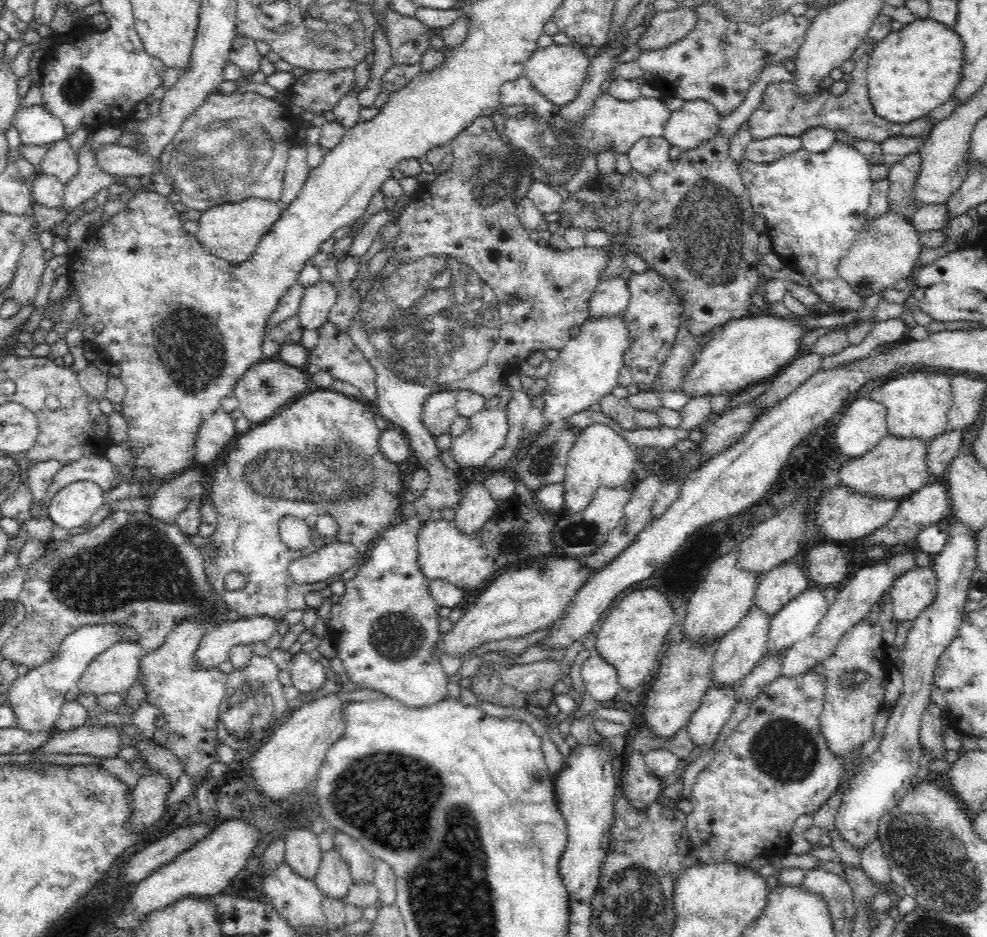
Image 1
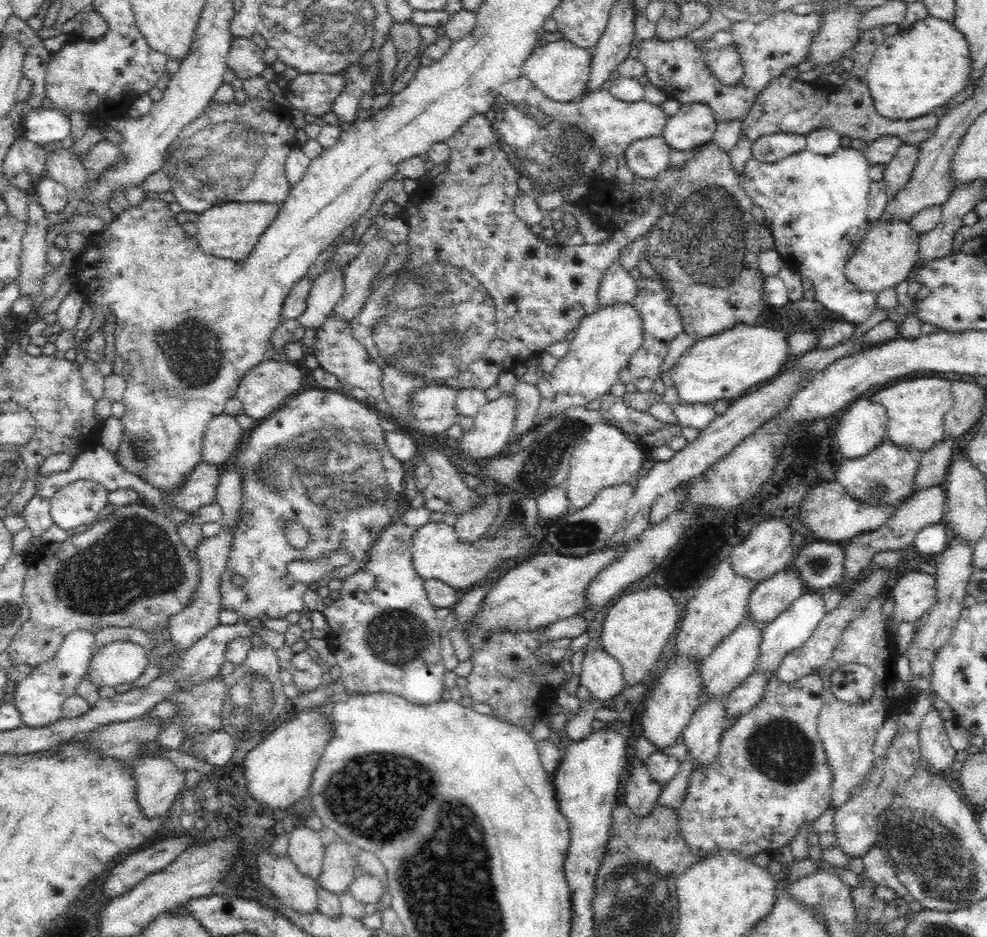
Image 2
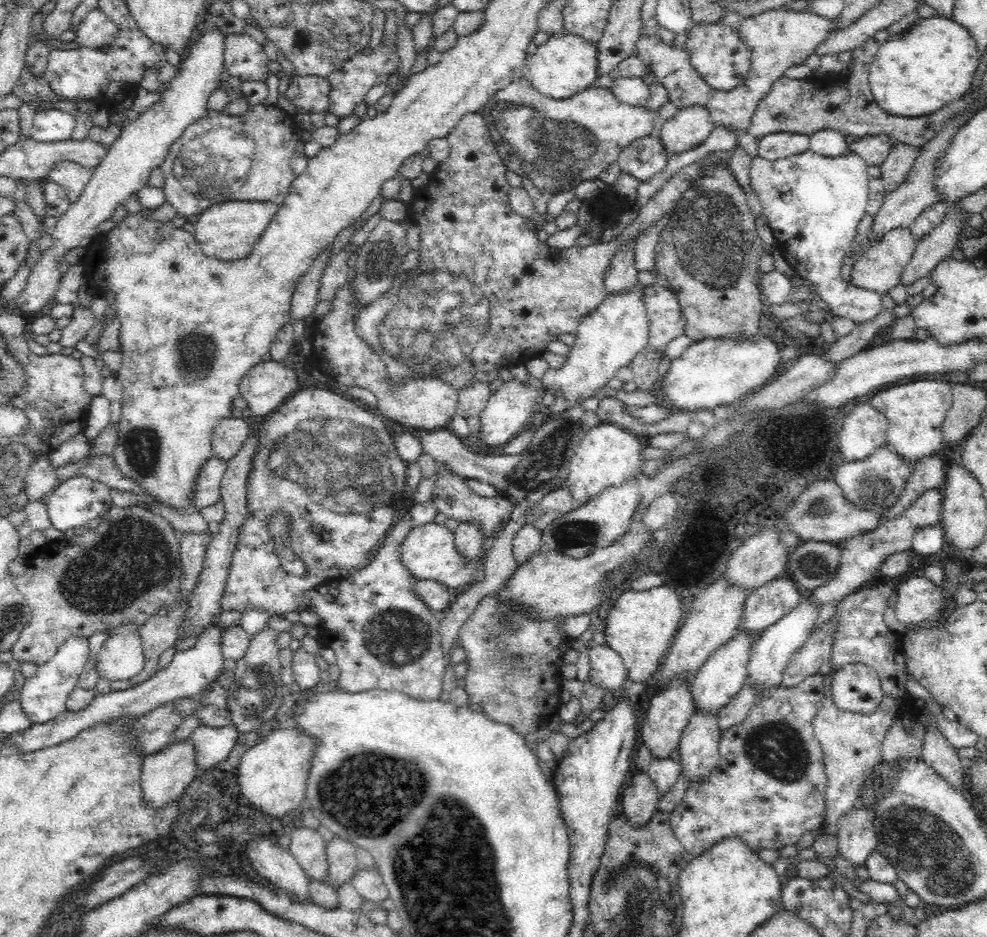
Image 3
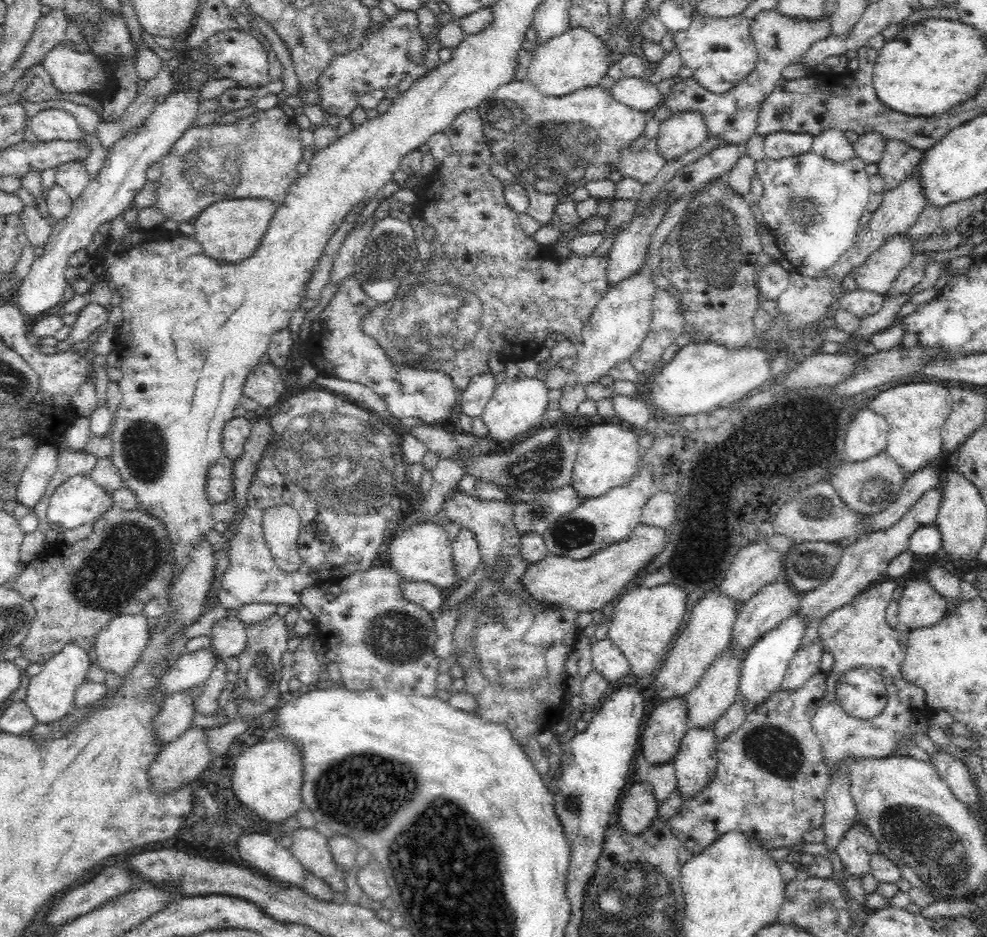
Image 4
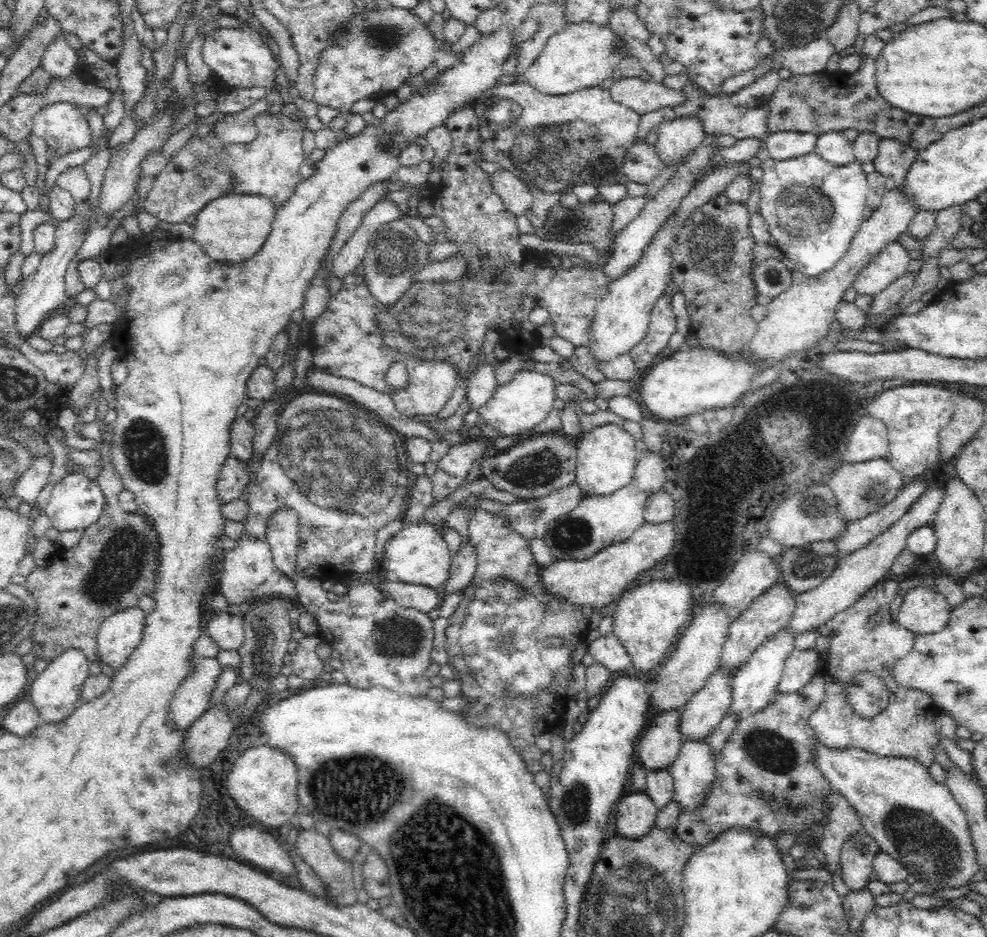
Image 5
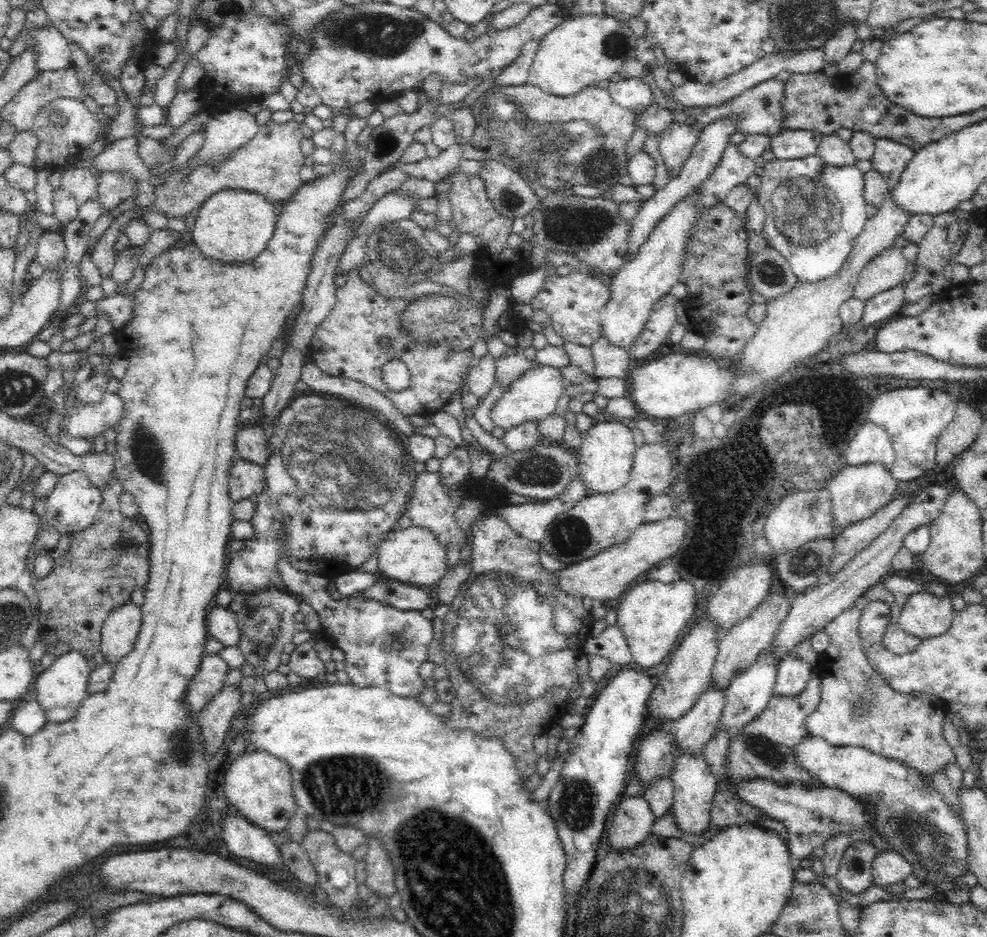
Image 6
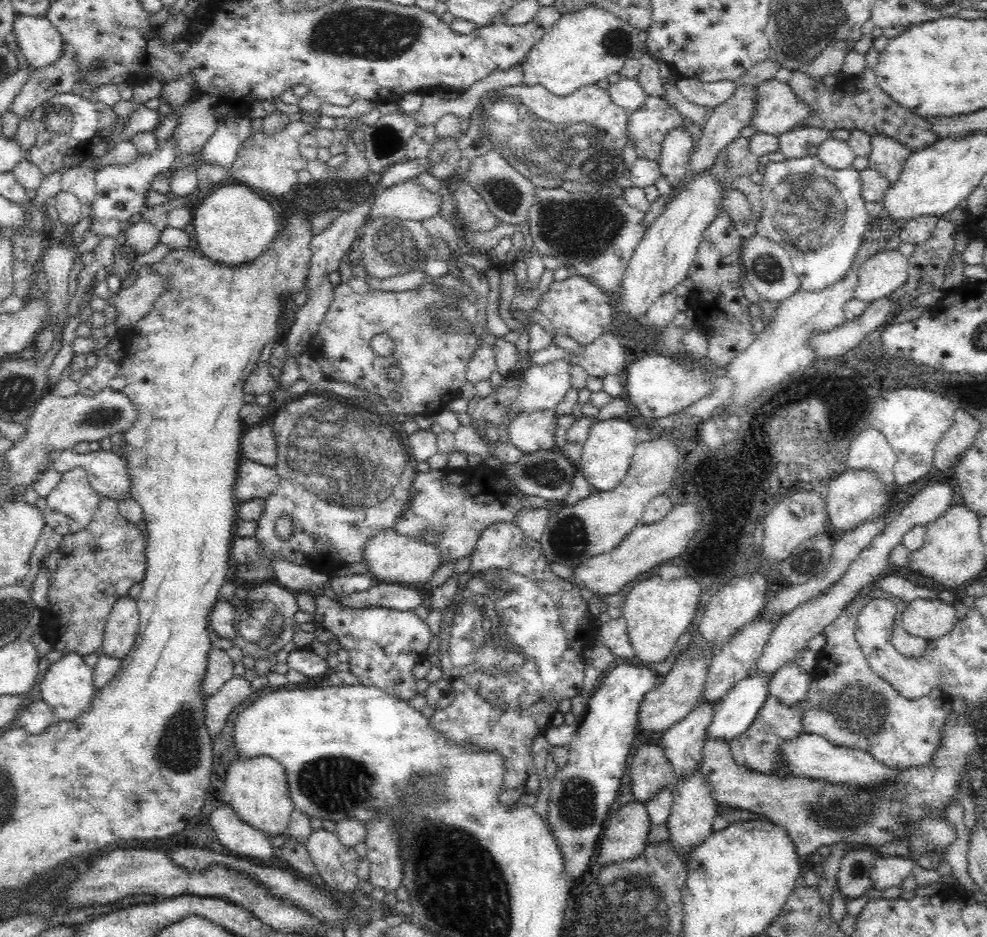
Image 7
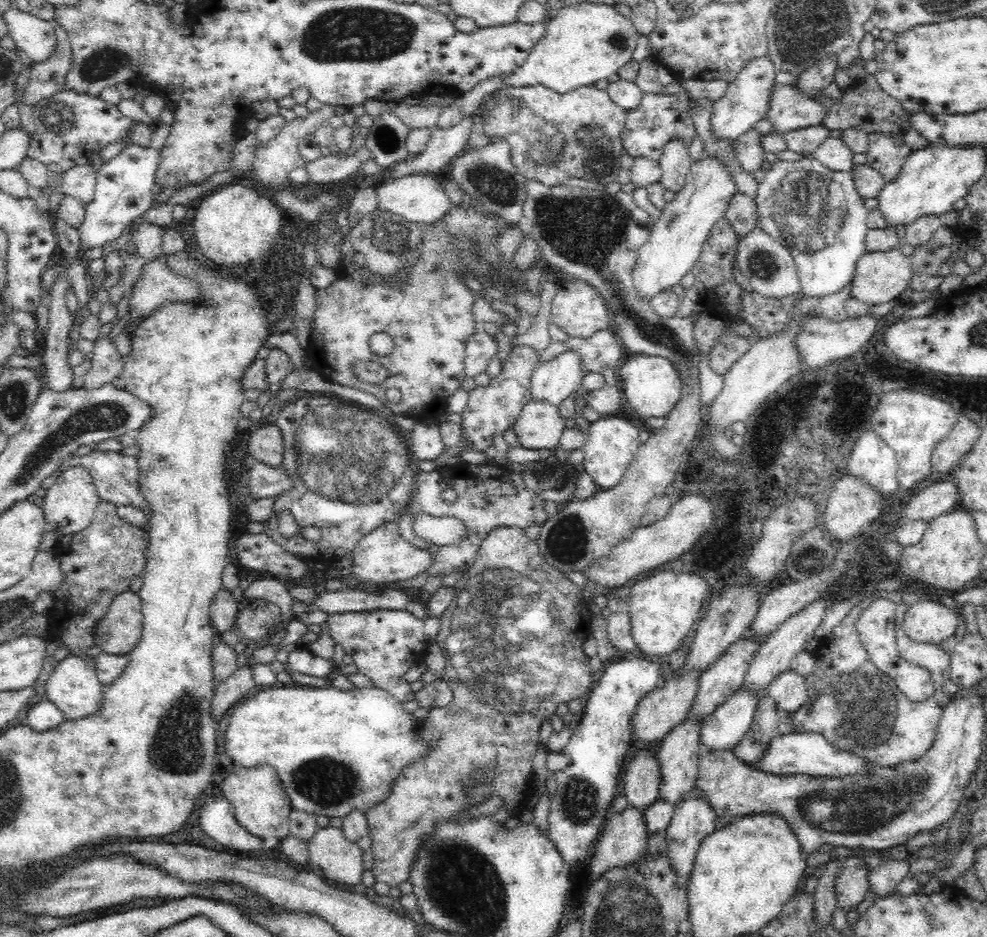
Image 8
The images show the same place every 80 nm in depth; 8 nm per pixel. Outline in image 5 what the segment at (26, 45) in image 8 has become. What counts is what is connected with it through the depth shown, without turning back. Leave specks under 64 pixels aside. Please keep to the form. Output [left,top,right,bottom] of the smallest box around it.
[41,36,92,82]

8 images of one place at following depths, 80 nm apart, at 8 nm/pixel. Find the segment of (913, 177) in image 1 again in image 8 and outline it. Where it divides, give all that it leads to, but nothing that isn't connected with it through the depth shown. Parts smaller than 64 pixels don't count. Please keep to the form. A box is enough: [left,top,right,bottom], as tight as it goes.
[867,133,913,183]

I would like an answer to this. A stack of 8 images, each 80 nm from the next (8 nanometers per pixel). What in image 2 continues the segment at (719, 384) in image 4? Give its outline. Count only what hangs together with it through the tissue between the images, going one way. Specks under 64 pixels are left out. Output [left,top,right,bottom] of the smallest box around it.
[672,325,792,404]

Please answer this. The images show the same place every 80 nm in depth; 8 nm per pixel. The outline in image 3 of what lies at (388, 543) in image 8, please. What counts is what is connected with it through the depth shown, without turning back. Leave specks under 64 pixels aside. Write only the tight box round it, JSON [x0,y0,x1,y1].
[402,523,486,588]

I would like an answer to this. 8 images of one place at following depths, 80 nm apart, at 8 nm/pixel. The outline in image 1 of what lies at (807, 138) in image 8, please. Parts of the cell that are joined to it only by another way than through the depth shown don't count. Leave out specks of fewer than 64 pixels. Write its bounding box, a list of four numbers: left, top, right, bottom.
[742,135,801,164]

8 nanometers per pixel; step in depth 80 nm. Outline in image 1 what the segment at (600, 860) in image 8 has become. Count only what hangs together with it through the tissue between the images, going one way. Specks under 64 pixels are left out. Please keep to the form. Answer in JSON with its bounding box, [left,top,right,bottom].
[625,749,661,810]

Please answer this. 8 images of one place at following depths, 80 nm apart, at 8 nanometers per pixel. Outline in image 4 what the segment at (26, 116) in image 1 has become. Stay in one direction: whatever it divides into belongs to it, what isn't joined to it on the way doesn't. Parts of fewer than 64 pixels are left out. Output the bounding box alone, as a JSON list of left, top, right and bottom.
[29,109,87,142]

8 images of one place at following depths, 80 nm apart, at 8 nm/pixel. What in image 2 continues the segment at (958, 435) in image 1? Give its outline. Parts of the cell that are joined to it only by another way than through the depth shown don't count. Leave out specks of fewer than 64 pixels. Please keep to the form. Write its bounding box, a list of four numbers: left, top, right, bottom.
[913,439,957,493]

